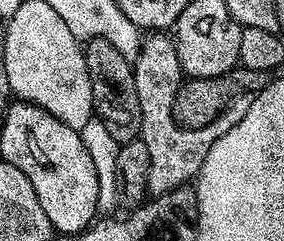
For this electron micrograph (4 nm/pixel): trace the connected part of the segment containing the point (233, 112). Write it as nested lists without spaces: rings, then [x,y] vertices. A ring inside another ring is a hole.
[[[165,33],[146,34],[132,65],[135,93],[139,93],[139,138],[149,154],[149,176],[145,185],[150,196],[166,195],[168,191],[174,191],[176,187],[186,186],[190,181],[196,180],[203,165],[203,157],[207,157],[207,149],[211,149],[211,145],[215,145],[215,141],[223,137],[223,133],[227,133],[231,125],[239,125],[239,121],[243,121],[247,109],[251,109],[253,95],[240,96],[203,128],[185,128],[174,121],[170,111],[169,67],[177,67],[177,49],[172,38]]]

